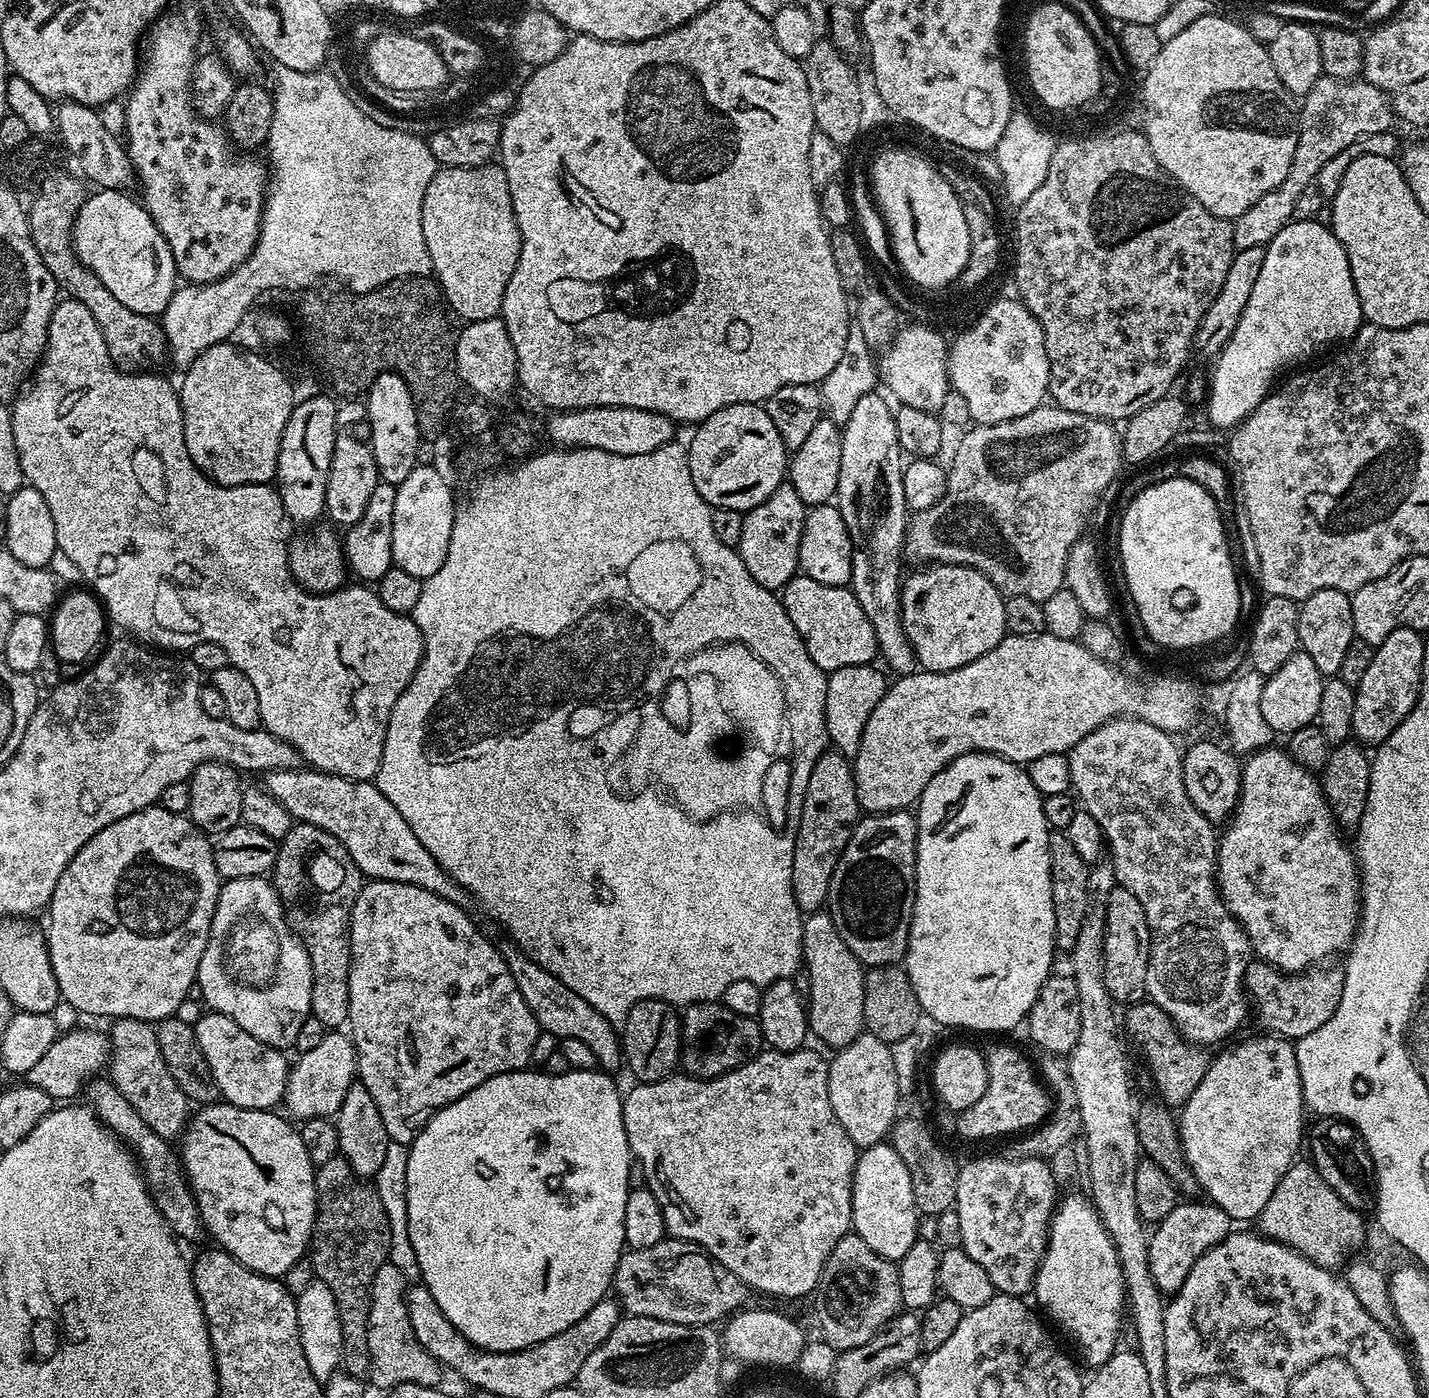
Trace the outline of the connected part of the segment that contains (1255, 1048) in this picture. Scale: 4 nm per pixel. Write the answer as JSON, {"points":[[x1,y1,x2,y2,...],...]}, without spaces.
{"points":[[1275,1034,1263,1035,1236,1044,1221,1056,1213,1055,1202,1082,1198,1082,1198,1090,1190,1094,1178,1112,1181,1145,1194,1178,1200,1183,1203,1195,1226,1210,1236,1222,1255,1221,1259,1217,1266,1202,1270,1202,1270,1194,1274,1194,1274,1186,1278,1186,1282,1174,1297,1159,1296,1151,1299,1148,1301,1151,1306,1136,1306,1109,1295,1043]]}

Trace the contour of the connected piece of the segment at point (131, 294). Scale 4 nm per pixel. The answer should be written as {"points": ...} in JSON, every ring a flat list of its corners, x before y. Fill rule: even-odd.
{"points":[[102,188,93,193,72,221,72,251,122,306,143,316,163,316,178,287,176,263,168,243,143,203,139,199,131,200,127,191]]}

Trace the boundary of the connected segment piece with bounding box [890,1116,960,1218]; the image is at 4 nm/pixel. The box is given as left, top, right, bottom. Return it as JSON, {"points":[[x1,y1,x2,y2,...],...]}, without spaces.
{"points":[[908,1116,905,1120,903,1118,897,1119,892,1126,890,1143,894,1150,898,1150,898,1158,902,1158,902,1162,906,1162,906,1170,910,1170,910,1182,914,1186,916,1211,925,1217,935,1218,953,1208,958,1190,958,1174,960,1173,958,1160,955,1160,936,1141,935,1134,922,1121]]}

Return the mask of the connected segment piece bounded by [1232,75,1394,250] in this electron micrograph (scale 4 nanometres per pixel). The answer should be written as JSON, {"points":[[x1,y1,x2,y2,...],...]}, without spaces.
{"points":[[1321,75,1308,93,1302,97,1298,108,1298,146,1294,150,1294,162,1286,170,1286,178,1274,186,1246,214,1242,214,1232,224,1234,246,1237,250,1249,248,1252,244,1264,244,1292,223,1294,206,1301,197,1302,190,1314,184,1316,175,1342,150,1364,136,1382,134,1393,127,1394,111,1390,97,1378,86,1369,84,1363,78,1343,80]]}

